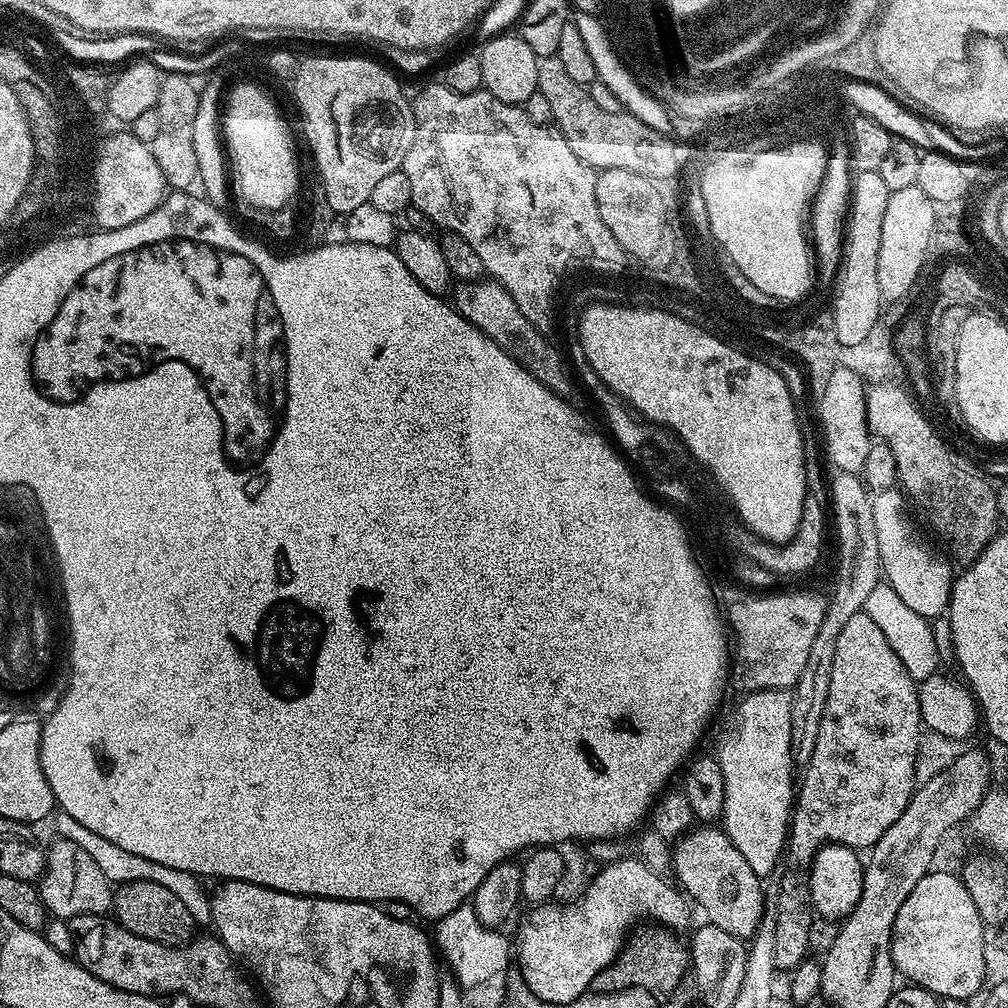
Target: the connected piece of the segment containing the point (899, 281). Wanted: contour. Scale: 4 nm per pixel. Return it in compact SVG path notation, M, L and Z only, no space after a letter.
M915 184L889 192L886 214L882 214L882 243L878 245L878 290L885 305L909 295L924 268L928 247L933 247L934 232L934 201L926 198L920 187Z

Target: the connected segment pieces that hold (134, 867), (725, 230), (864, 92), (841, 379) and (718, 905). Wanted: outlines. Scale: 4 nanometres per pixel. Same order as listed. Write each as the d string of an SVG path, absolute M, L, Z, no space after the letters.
M57 811L54 816L55 820L55 835L59 839L69 840L82 846L82 850L86 850L86 854L94 858L98 870L102 870L102 874L106 874L106 878L112 881L113 885L119 886L130 882L158 882L158 886L163 886L166 890L173 892L177 898L182 898L186 910L190 910L190 918L194 918L197 925L211 925L210 892L209 889L204 889L205 881L201 877L190 874L186 870L174 870L174 866L162 866L162 862L150 862L150 858L142 858L138 854L130 854L130 850L122 850L122 846L117 846L115 842L102 838L102 834L94 834L94 830L86 830L82 822L74 822L74 818L70 818L70 814L65 812Z
M796 144L796 148L785 150L784 152L768 152L765 156L756 156L756 160L752 160L752 164L744 164L744 168L735 168L732 172L724 172L721 176L716 176L712 180L699 185L702 192L702 198L705 199L707 226L712 231L712 237L719 247L719 250L725 252L734 262L735 266L744 273L746 278L758 286L758 290L764 294L770 294L773 301L780 300L800 300L812 288L812 276L814 280L814 252L810 247L810 236L806 231L806 221L810 216L810 209L813 200L816 198L816 192L820 188L822 178L826 174L826 166L828 165L829 149L816 148L816 144Z
M862 81L861 85L853 84L852 87L848 88L847 93L850 98L848 104L852 108L856 107L855 111L859 115L874 118L874 122L878 122L878 126L886 126L886 130L893 138L914 142L922 150L941 152L947 156L953 156L961 162L984 160L987 156L992 156L996 152L996 148L992 144L963 144L959 140L961 137L955 131L945 127L943 123L920 116L919 113L896 101L890 93L884 92L876 85L868 84L866 81Z
M838 366L826 390L818 398L818 418L824 432L824 452L826 452L839 472L859 475L863 473L866 457L872 443L868 429L868 417L865 414L866 390L863 379L854 371Z
M720 826L693 827L691 830L685 832L681 839L675 841L673 848L676 848L672 852L672 868L674 871L676 871L676 877L674 877L675 883L679 885L679 887L683 889L683 891L687 893L687 895L691 897L693 901L695 901L695 903L698 905L698 908L698 903L700 903L701 910L704 911L706 915L708 915L705 916L707 923L718 926L718 930L726 930L726 934L734 934L734 938L738 938L739 940L745 942L751 941L753 939L753 937L751 938L751 936L759 930L760 919L762 919L764 916L764 892L762 889L760 889L760 884L762 884L762 880L761 877L756 876L754 870L750 868L750 864L747 862L747 860L742 858L741 851L738 850L738 847L735 846L734 842L731 841L731 838L728 837L724 828Z

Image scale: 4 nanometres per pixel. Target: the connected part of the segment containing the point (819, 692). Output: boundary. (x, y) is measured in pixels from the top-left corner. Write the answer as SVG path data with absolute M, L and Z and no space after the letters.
M871 493L864 498L830 498L832 526L836 528L840 558L836 564L836 580L834 590L829 595L822 626L810 649L810 654L794 687L794 702L792 712L791 750L795 763L799 767L807 767L813 756L814 744L817 742L818 726L821 724L822 710L830 688L830 673L834 662L835 647L838 635L854 614L863 611L864 604L874 586L881 583L883 564L878 550L878 536L874 523L873 502Z

